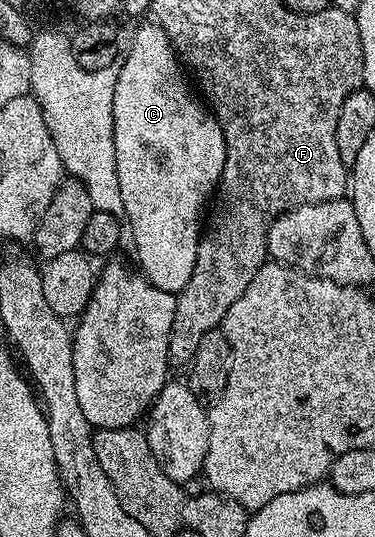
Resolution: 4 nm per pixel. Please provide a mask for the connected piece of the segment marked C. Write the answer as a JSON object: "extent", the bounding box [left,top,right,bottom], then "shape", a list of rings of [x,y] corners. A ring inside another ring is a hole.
{"extent":[113,20,225,295],"shape":[[[147,20],[144,26],[139,26],[135,30],[135,35],[131,38],[131,47],[126,47],[125,53],[121,58],[117,84],[113,88],[113,140],[115,141],[115,151],[117,152],[117,180],[121,184],[121,201],[125,203],[126,221],[131,221],[129,226],[129,238],[135,241],[135,254],[139,257],[137,261],[138,269],[147,277],[154,286],[161,288],[165,292],[178,295],[179,291],[189,284],[189,276],[193,276],[193,264],[197,264],[197,248],[201,237],[201,223],[205,218],[205,211],[212,201],[213,195],[222,179],[223,169],[225,168],[225,136],[221,132],[221,124],[210,109],[197,97],[192,83],[187,83],[188,75],[179,61],[169,36],[154,21]]]}

